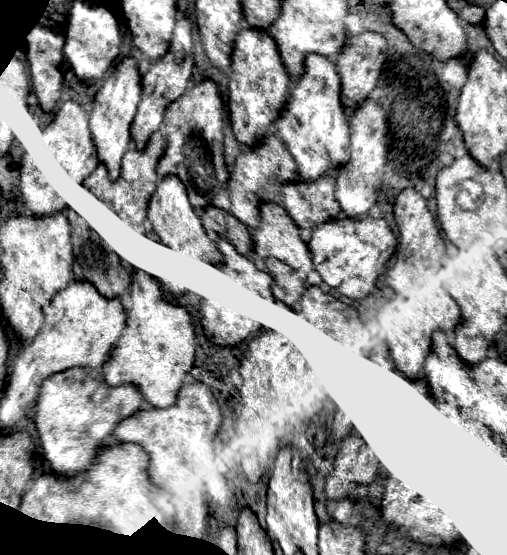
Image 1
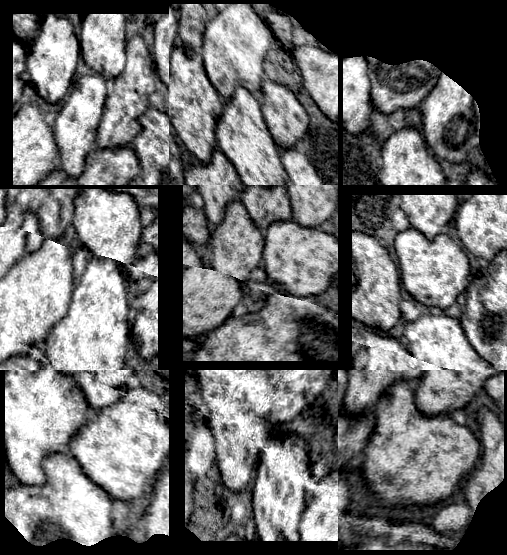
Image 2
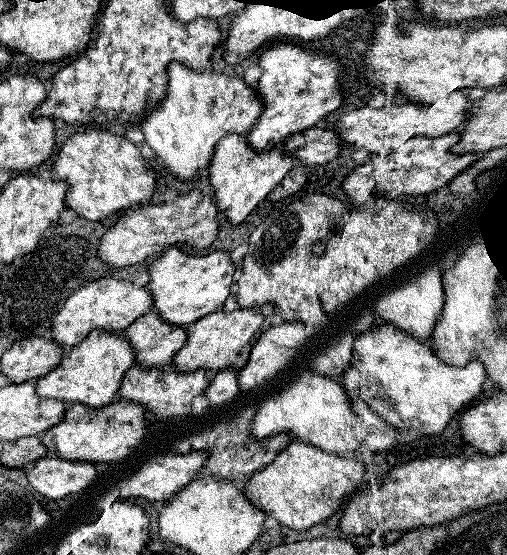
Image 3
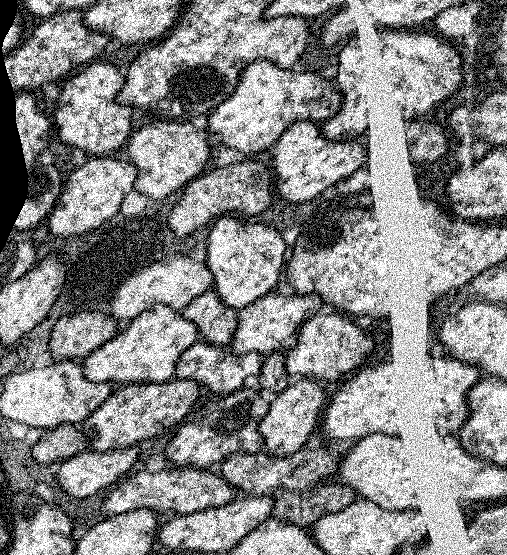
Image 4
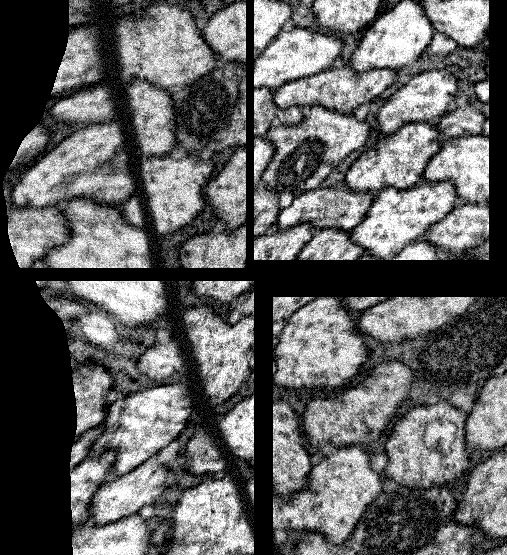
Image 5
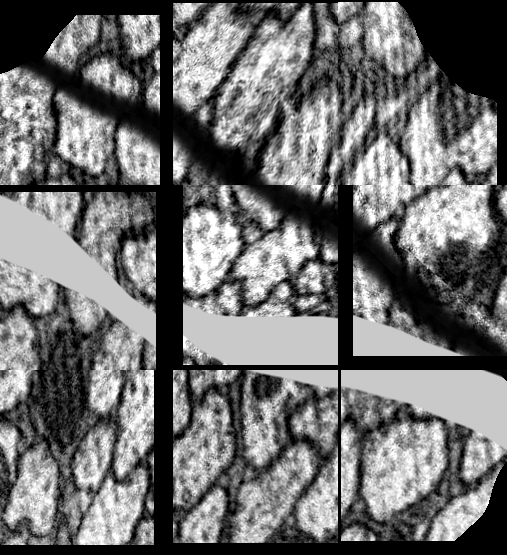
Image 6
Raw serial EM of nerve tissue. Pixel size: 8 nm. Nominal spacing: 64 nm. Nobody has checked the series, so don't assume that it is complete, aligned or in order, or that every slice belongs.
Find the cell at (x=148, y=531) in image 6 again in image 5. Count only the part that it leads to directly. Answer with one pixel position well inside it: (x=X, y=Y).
(x=465, y=121)

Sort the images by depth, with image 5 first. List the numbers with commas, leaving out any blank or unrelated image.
5, 1, 4, 2, 3, 6

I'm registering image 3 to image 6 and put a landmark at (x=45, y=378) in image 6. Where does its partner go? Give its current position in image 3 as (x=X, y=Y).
(x=23, y=270)

